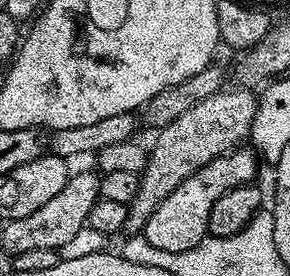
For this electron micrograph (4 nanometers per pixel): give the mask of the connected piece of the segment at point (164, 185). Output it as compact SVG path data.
M223 88L218 93L208 96L208 100L200 100L194 108L188 108L184 116L172 120L162 130L157 131L154 147L149 147L146 155L146 166L138 179L136 196L126 207L125 233L141 235L146 229L146 221L152 212L166 197L188 176L192 176L200 168L204 168L212 160L222 154L241 147L249 139L250 129L258 111L258 98L246 88Z

